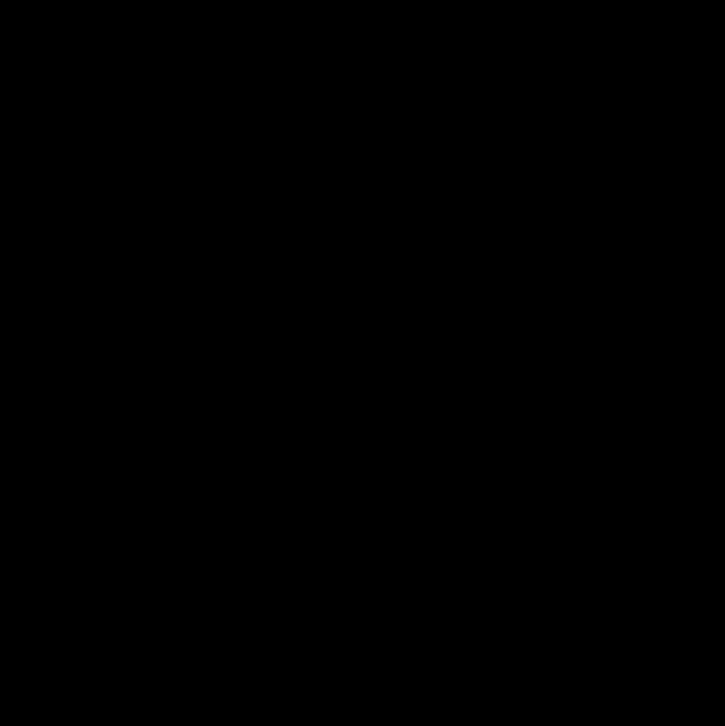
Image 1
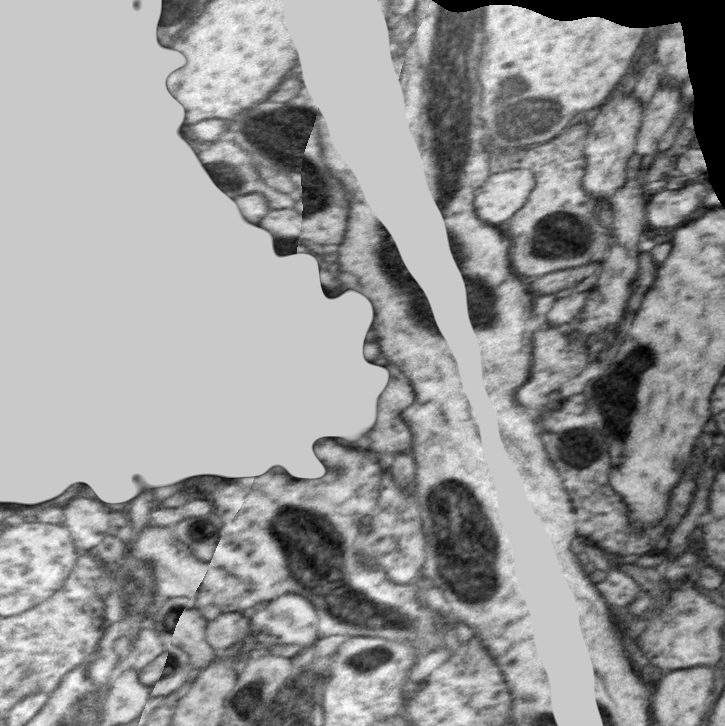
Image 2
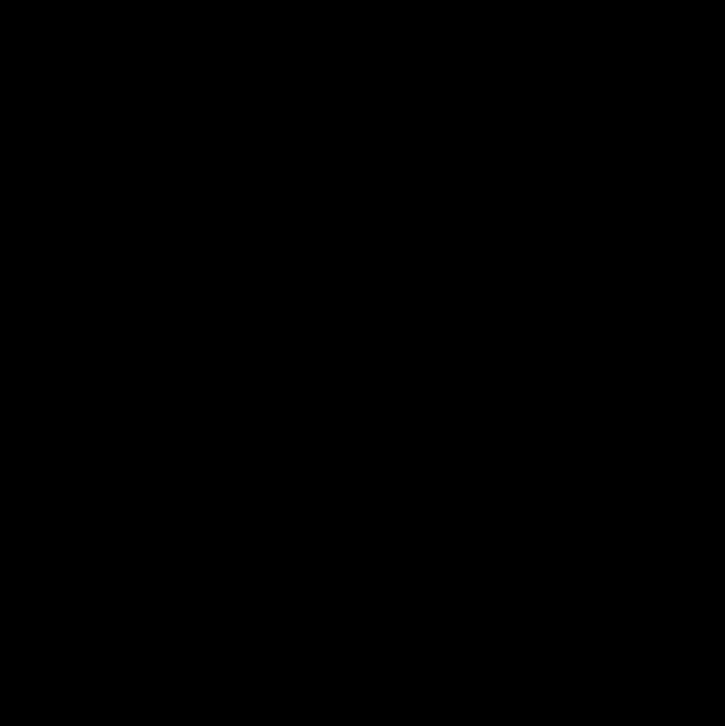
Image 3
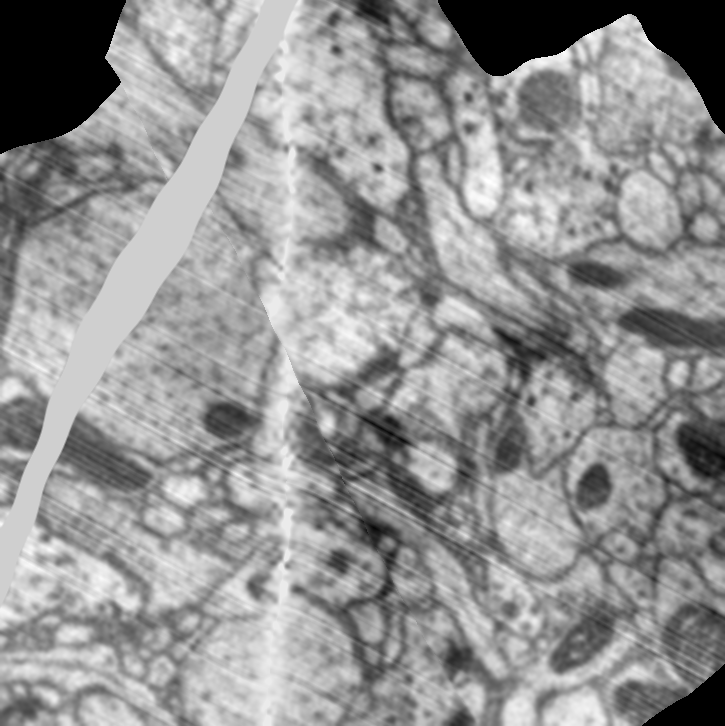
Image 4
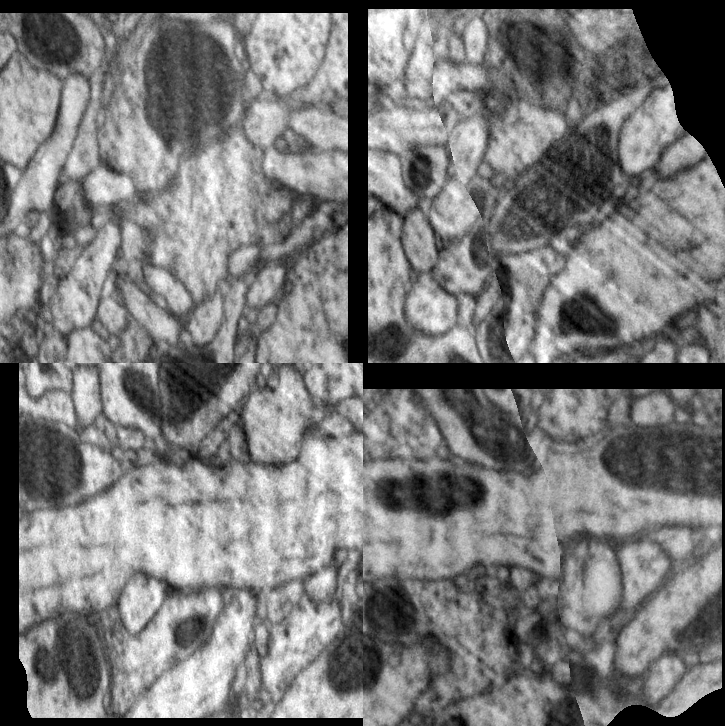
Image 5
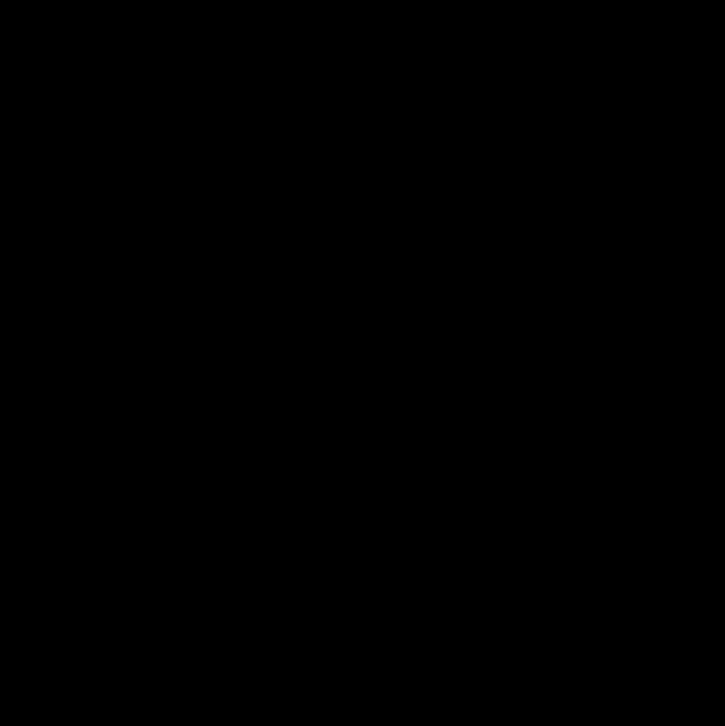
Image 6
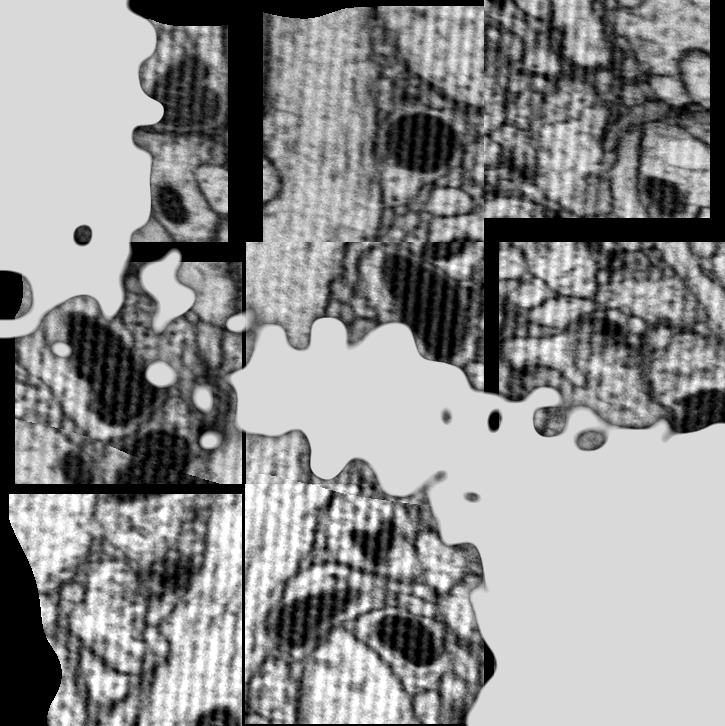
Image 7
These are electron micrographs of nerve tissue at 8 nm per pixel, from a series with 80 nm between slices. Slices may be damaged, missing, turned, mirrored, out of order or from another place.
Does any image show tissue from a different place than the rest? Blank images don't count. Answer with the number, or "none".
4

